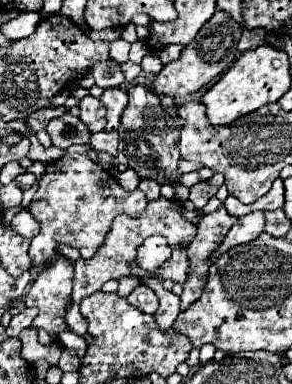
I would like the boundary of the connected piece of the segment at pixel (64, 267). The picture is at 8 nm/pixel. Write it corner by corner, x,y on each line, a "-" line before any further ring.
59,255
51,267
47,267
31,285
31,289
25,295
25,305
39,309
39,315
33,319
35,329
45,329
49,335
59,335
61,331
69,331
69,325
65,321
65,309
71,303
71,289
73,289
73,265

